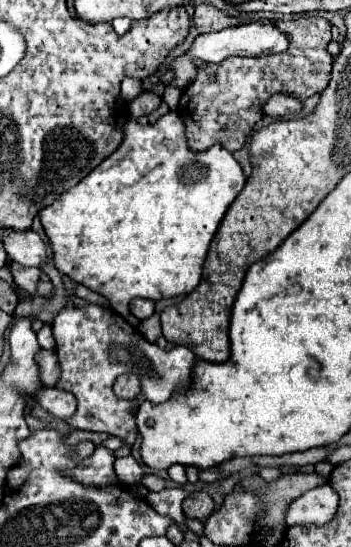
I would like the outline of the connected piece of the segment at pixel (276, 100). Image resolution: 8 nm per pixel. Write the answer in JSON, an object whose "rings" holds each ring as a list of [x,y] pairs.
{"rings":[[[277,93],[277,95],[271,95],[263,103],[263,113],[273,115],[273,117],[285,117],[285,115],[293,115],[293,113],[301,111],[301,107],[303,107],[303,103],[299,99],[283,95],[283,93]]]}

